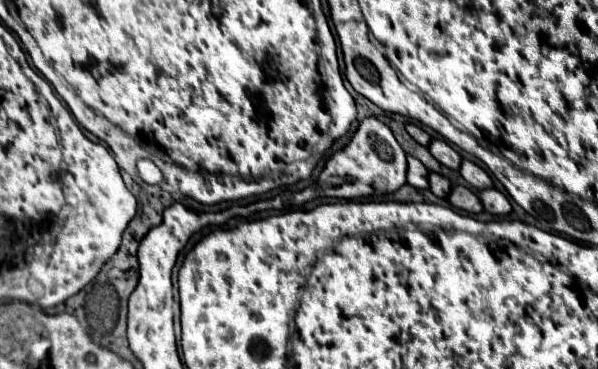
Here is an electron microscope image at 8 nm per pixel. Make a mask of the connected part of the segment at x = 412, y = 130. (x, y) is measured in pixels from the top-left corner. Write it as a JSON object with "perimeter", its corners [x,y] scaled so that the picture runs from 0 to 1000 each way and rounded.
{"perimeter":[[[681,333],[677,350],[681,350],[681,360],[684,360],[697,388],[704,388],[704,393],[711,393],[711,398],[721,388],[721,371],[717,371],[704,344],[697,344],[697,339],[691,339],[691,333]]]}

